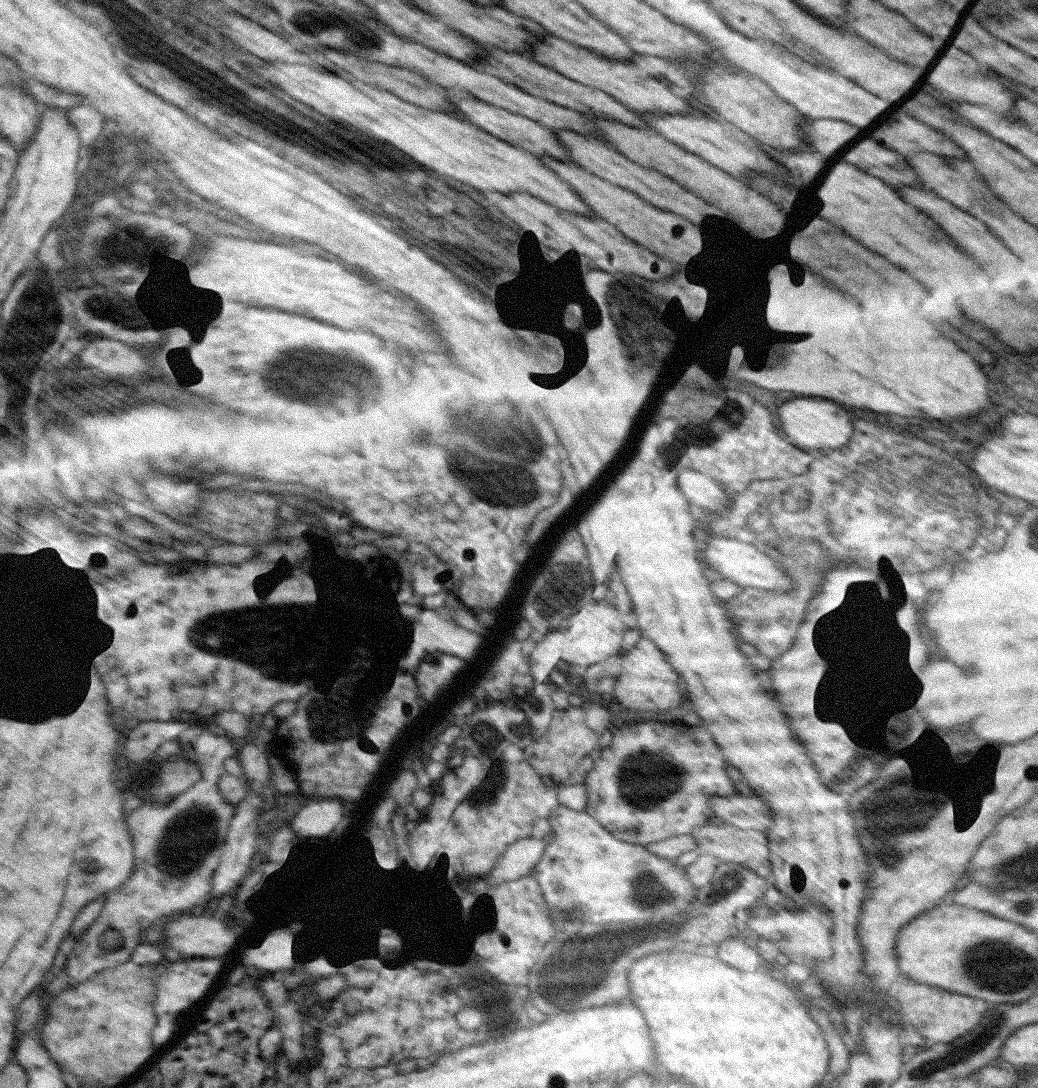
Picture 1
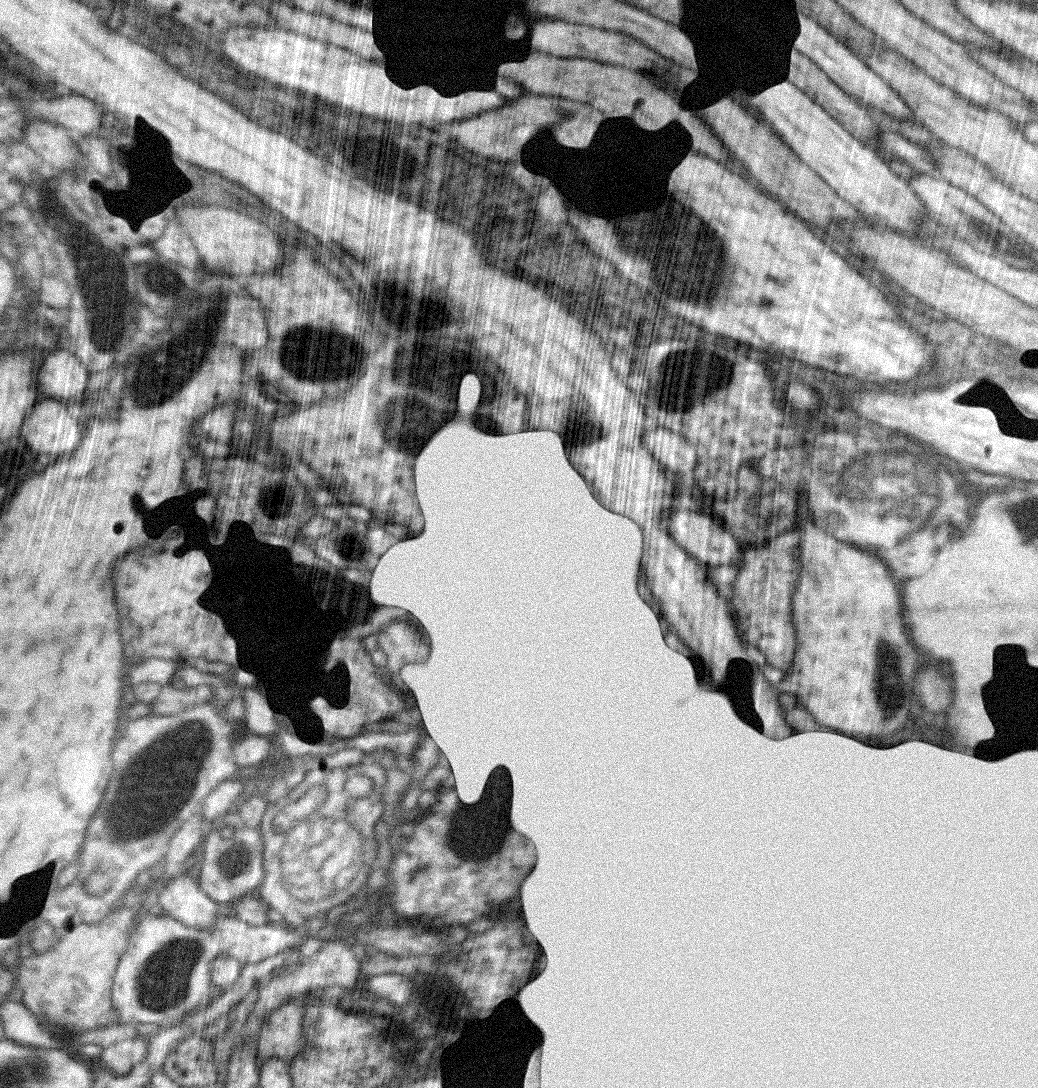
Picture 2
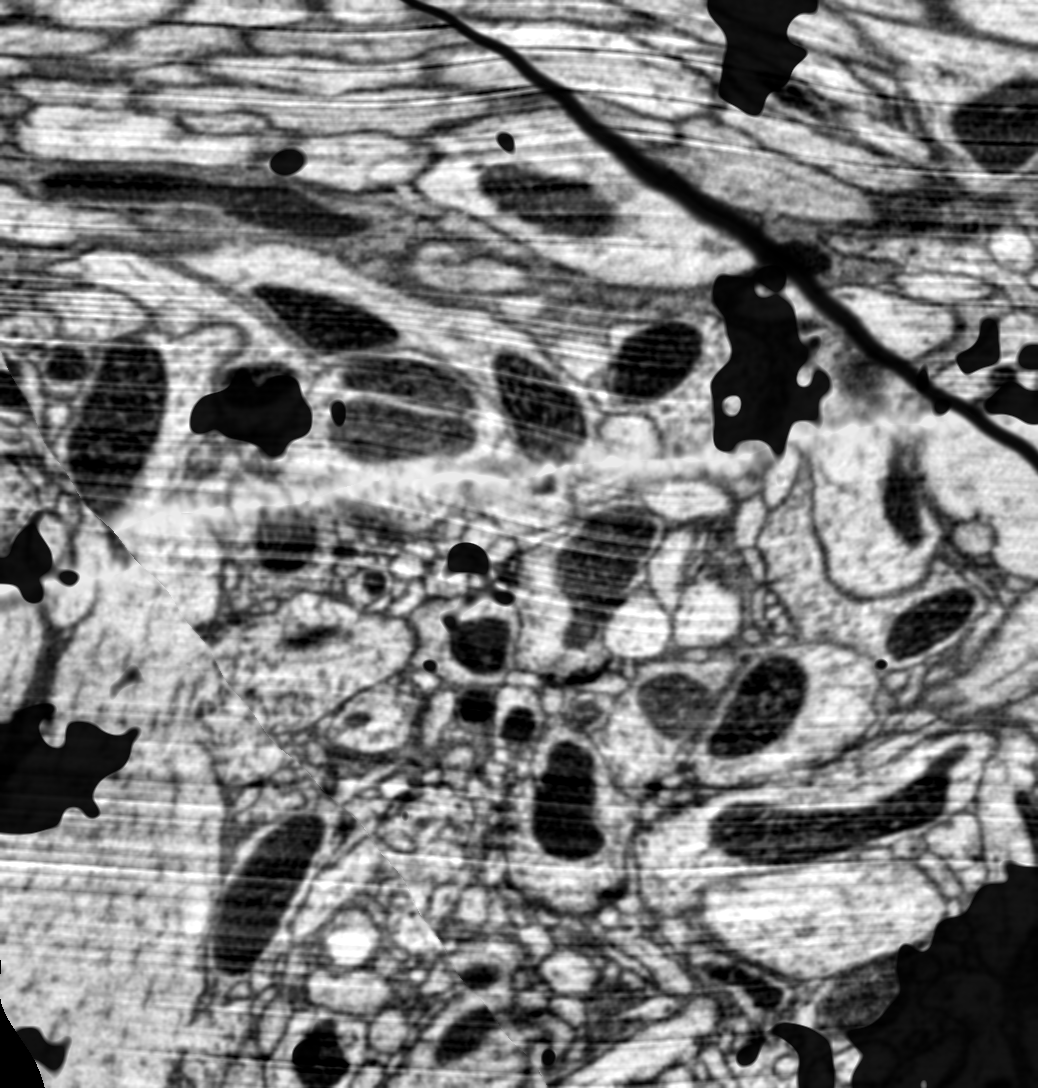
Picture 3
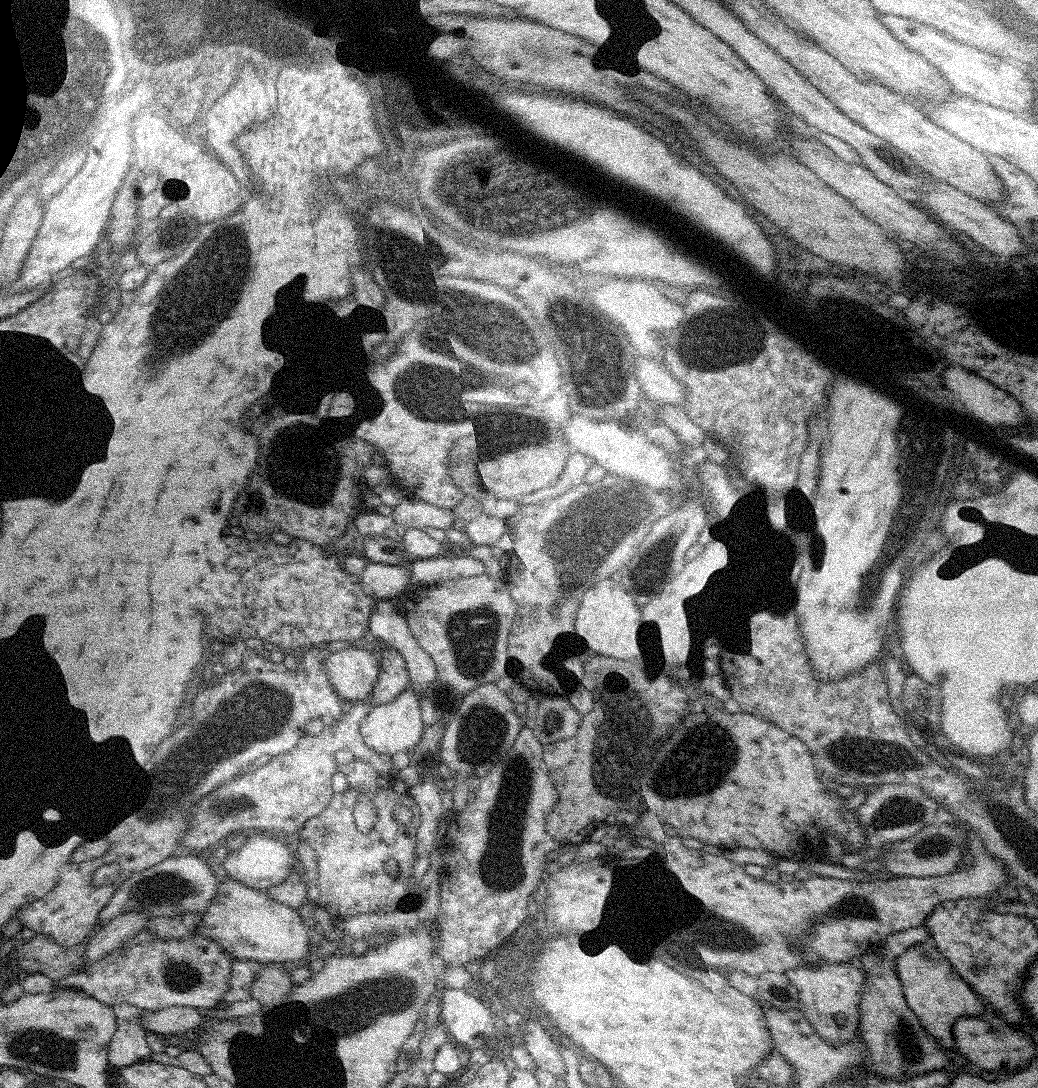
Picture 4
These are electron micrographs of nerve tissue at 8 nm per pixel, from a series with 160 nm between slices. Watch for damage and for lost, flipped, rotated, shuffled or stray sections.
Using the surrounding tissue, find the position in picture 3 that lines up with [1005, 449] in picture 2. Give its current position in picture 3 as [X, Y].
[930, 340]

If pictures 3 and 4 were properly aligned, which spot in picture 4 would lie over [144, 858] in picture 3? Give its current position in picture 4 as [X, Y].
[100, 672]

